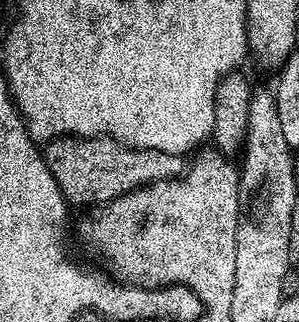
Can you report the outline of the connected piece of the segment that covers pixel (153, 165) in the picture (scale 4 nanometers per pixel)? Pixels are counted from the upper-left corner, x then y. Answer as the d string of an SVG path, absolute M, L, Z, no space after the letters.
M106 136L55 138L46 143L43 159L49 164L49 172L53 172L53 180L57 180L63 197L72 207L87 206L83 208L95 208L143 186L177 178L185 169L185 158L182 154L138 150Z

